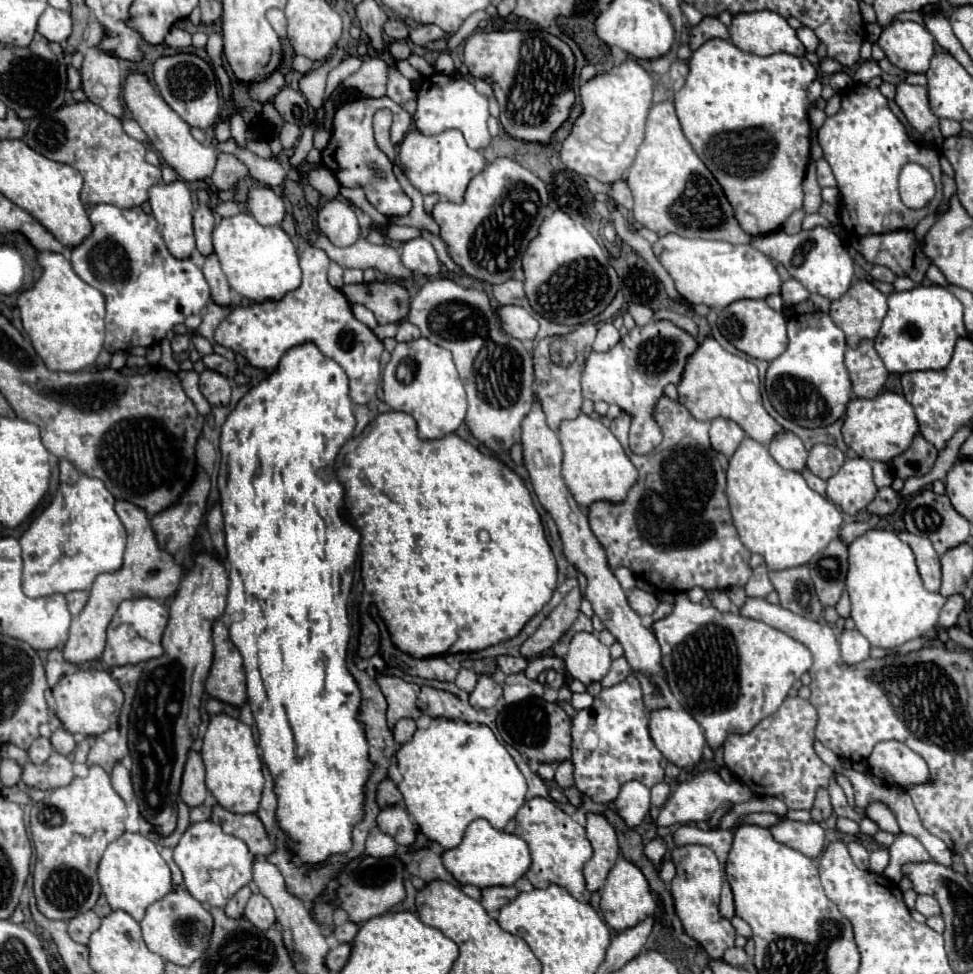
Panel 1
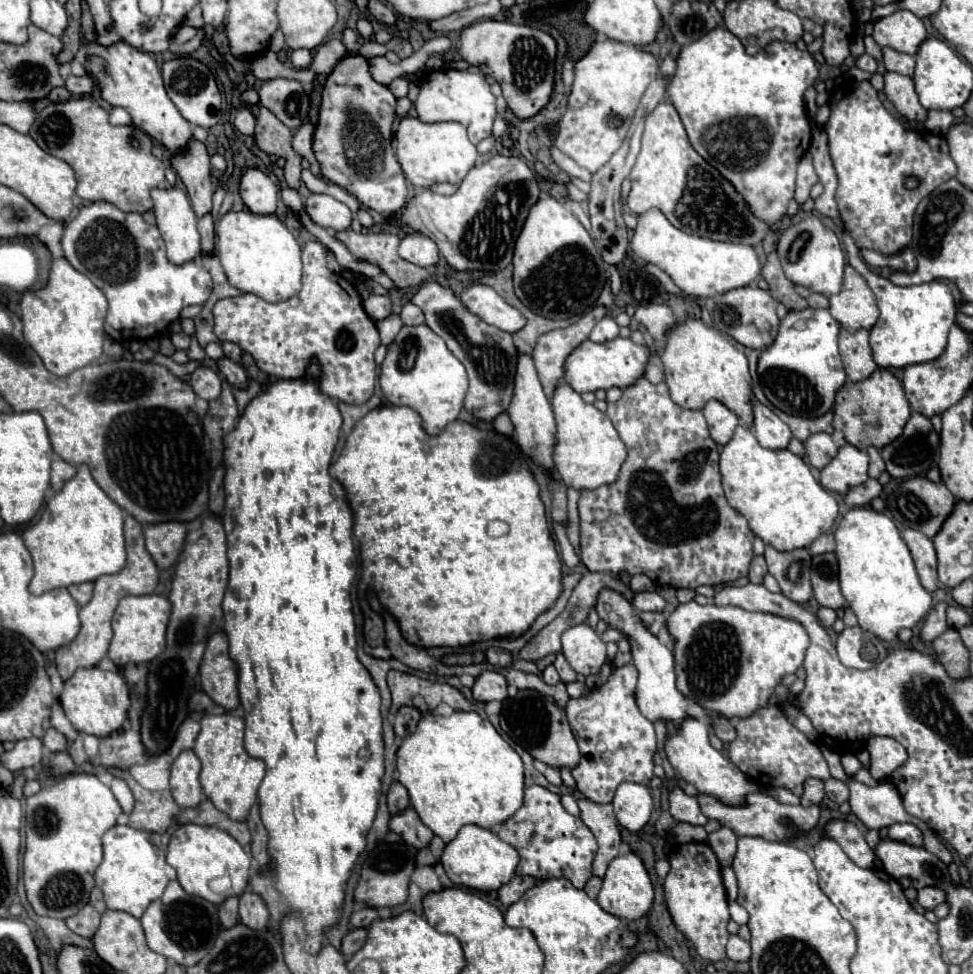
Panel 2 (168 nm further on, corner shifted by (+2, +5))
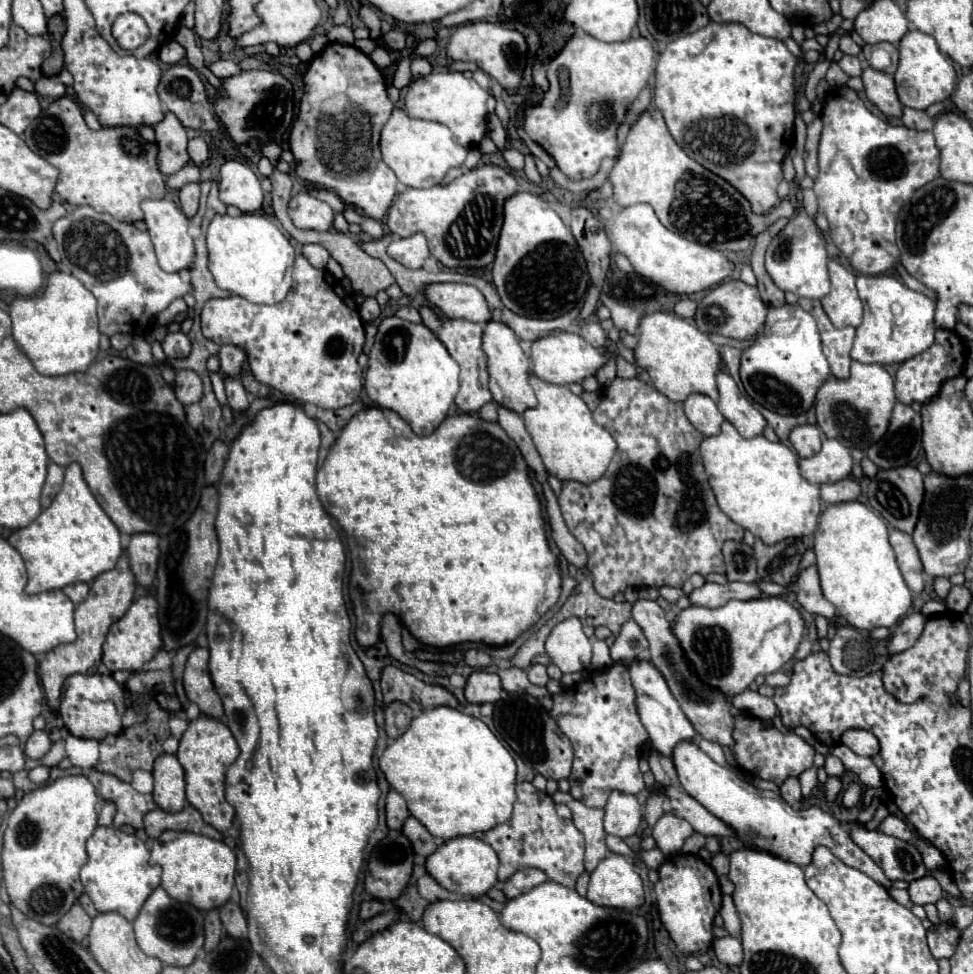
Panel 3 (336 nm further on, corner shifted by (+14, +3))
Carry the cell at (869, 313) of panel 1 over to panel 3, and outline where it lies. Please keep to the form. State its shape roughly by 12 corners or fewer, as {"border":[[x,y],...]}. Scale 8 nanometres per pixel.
{"border":[[828,263],[832,291],[822,307],[834,327],[858,327],[854,273]]}

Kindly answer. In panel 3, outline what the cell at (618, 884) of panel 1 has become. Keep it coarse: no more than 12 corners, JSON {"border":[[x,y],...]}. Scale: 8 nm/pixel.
{"border":[[608,853],[592,871],[588,901],[632,911],[644,887],[628,857]]}

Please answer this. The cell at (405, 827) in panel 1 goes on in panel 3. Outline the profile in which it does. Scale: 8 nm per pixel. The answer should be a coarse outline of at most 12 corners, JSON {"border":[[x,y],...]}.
{"border":[[408,817],[402,833],[416,855],[428,857],[436,851],[434,837],[426,827]]}

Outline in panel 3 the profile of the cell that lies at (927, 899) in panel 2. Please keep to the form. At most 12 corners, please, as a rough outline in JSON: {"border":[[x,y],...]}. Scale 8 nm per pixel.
{"border":[[926,875],[908,887],[912,903],[936,903],[942,887]]}

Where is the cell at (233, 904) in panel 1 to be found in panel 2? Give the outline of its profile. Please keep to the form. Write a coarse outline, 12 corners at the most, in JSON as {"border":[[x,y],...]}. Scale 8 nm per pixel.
{"border":[[238,897],[220,905],[220,925],[224,929],[238,923]]}

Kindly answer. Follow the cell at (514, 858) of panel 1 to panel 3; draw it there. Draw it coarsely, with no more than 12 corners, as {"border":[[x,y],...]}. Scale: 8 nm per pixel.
{"border":[[454,837],[426,871],[448,891],[480,897],[498,883],[498,855]]}

